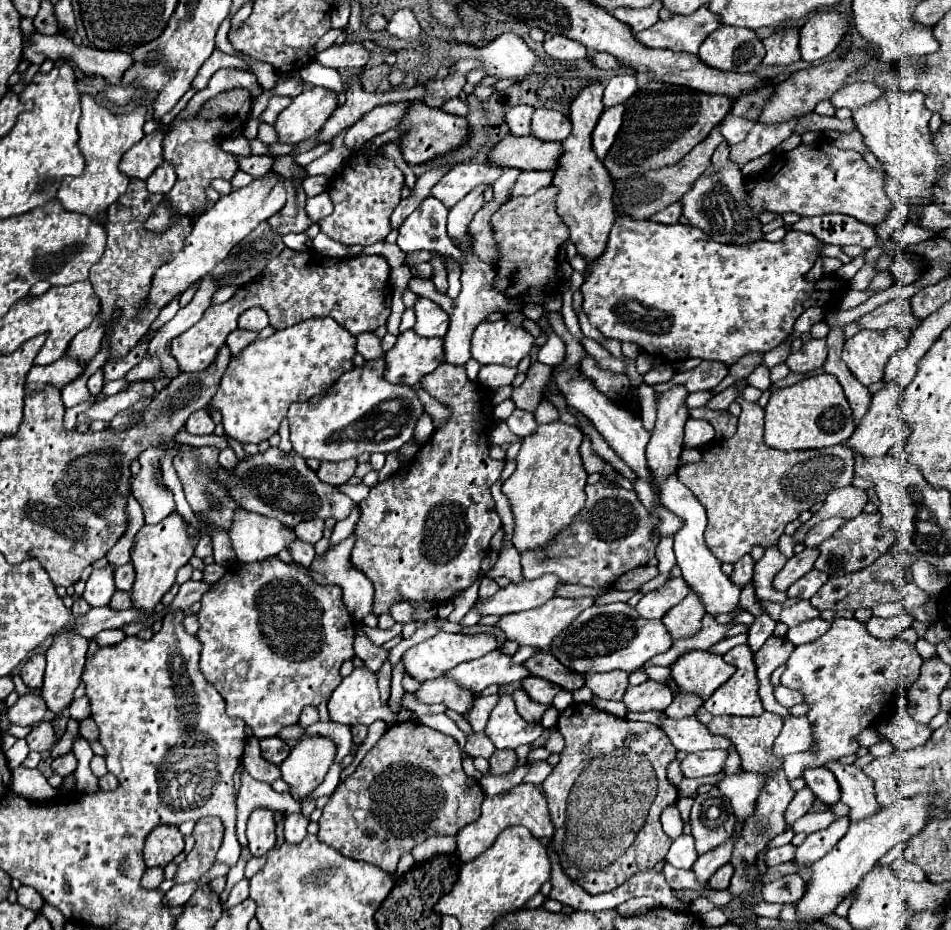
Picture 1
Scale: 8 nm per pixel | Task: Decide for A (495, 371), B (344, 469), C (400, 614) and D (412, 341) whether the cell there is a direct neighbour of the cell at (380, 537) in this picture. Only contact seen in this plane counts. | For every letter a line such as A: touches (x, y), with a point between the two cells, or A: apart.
A: touches (480, 386)
B: apart
C: touches (391, 604)
D: touches (432, 370)

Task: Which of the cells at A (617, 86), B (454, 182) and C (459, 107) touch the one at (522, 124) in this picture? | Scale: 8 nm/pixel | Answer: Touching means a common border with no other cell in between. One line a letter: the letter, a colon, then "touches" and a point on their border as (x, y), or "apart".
A: apart
B: apart
C: apart

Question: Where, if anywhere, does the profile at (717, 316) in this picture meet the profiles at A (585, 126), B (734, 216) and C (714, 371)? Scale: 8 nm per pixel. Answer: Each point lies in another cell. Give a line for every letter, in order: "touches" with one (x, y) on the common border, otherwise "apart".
A: touches (607, 240)
B: touches (722, 242)
C: touches (716, 361)

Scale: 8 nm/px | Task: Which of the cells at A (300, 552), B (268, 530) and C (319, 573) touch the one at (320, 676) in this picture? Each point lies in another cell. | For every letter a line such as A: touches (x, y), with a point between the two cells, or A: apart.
A: touches (301, 564)
B: touches (258, 560)
C: touches (341, 591)

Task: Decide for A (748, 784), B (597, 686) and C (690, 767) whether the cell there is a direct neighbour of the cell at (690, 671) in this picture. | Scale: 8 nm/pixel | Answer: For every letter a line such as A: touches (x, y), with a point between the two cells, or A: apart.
A: apart
B: apart
C: apart

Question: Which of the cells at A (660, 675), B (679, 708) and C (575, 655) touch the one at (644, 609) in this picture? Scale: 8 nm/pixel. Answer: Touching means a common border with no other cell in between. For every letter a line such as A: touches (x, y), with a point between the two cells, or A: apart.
A: apart
B: apart
C: touches (646, 618)

